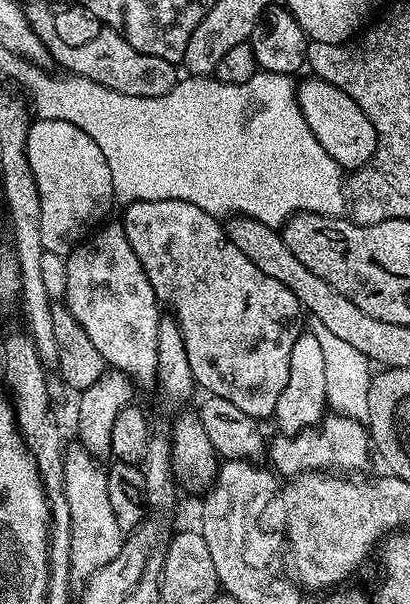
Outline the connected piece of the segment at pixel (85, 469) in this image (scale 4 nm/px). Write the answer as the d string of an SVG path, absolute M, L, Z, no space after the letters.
M77 441L65 444L64 456L64 497L67 498L71 518L70 581L74 585L85 585L96 569L104 569L104 565L120 553L124 533L120 525L116 525L116 516L108 498L107 468Z

